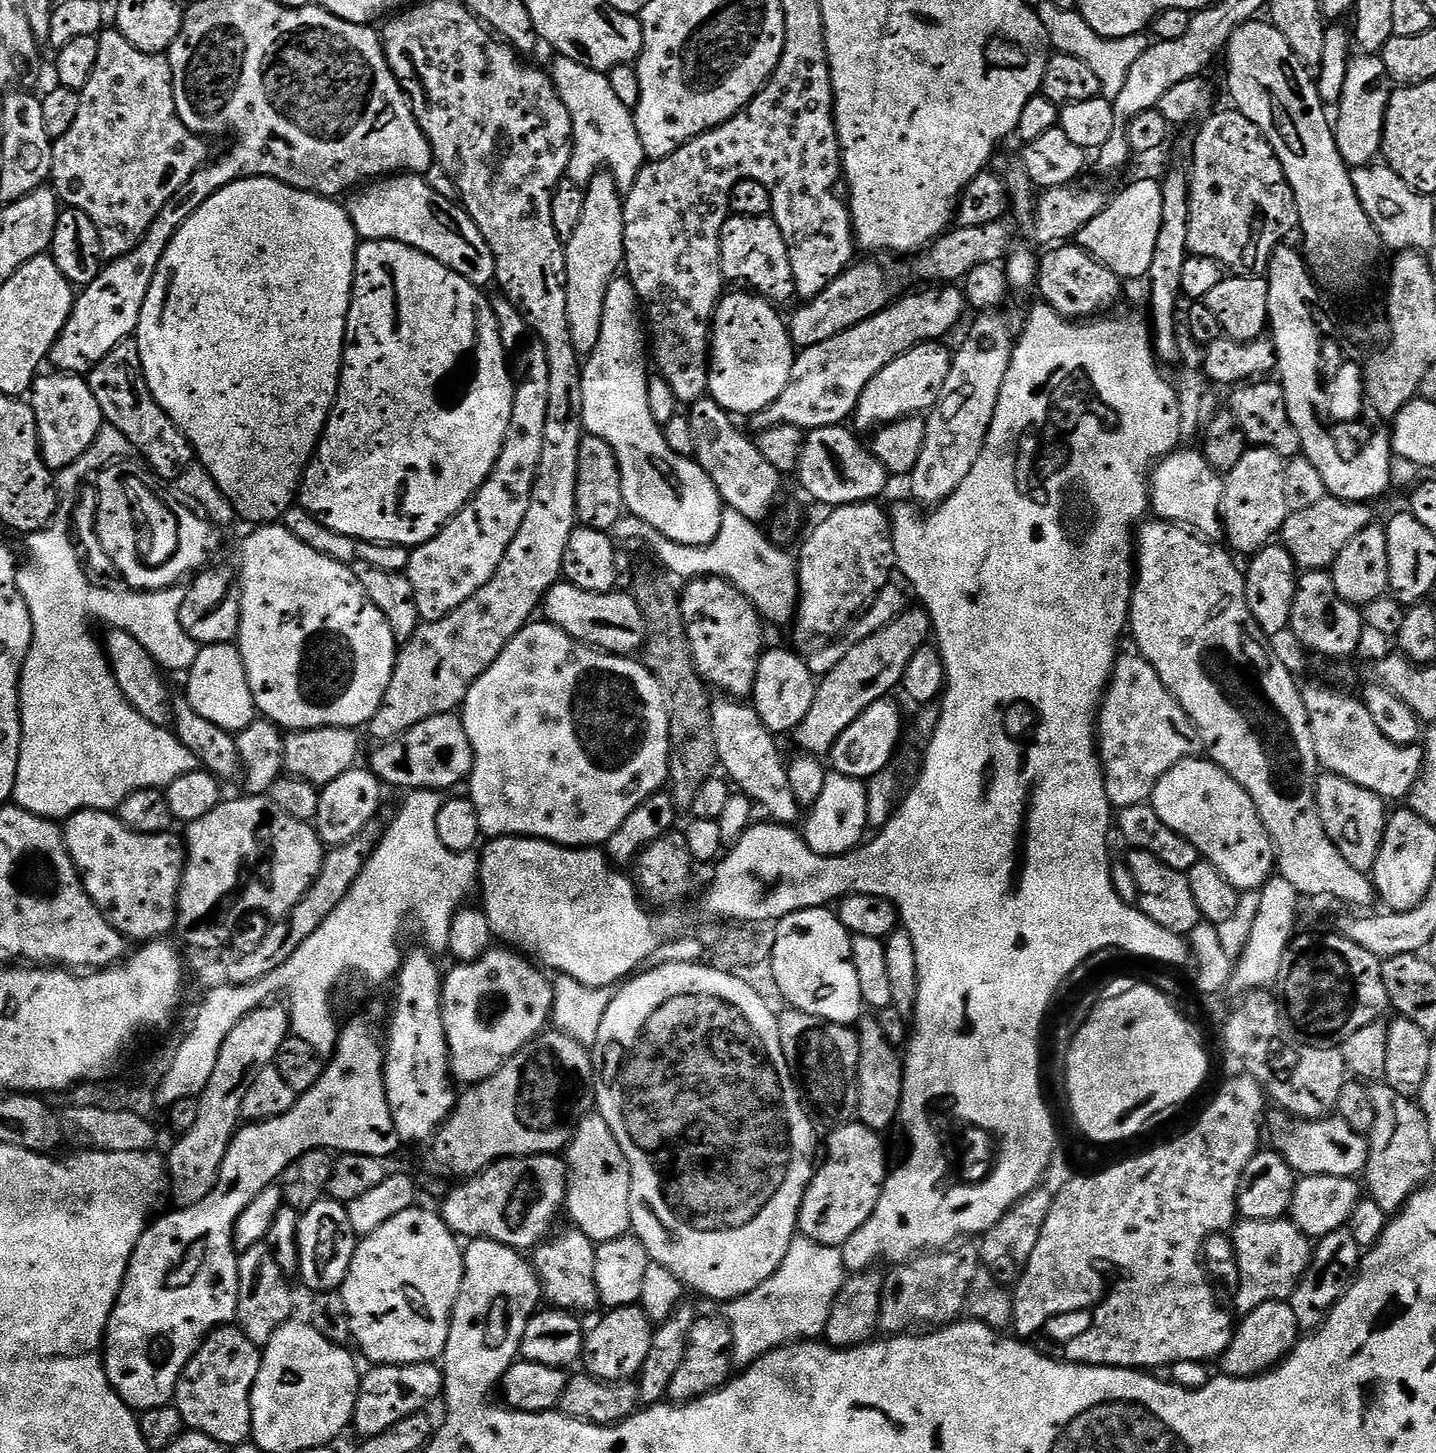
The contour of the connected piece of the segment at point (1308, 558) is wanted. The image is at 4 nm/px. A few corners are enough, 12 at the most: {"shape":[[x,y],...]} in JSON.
{"shape":[[1327,495],[1278,536],[1297,569],[1328,570],[1373,524],[1368,502]]}

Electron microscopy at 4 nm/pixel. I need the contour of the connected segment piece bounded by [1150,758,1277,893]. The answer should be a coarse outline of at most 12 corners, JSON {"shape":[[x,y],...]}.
{"shape":[[1207,758],[1178,762],[1153,810],[1239,893],[1277,871],[1250,794]]}

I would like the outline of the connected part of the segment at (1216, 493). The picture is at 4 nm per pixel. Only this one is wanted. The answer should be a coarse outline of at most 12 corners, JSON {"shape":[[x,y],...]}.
{"shape":[[1203,451],[1152,469],[1151,511],[1209,542],[1224,482]]}

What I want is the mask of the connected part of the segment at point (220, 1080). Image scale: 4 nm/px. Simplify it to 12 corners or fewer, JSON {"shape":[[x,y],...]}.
{"shape":[[261,1006],[226,1034],[198,1122],[169,1152],[184,1204],[216,1184],[242,1097],[290,1035]]}

